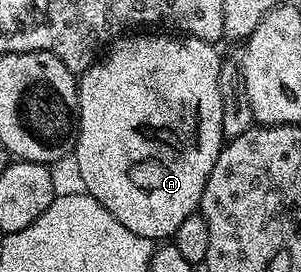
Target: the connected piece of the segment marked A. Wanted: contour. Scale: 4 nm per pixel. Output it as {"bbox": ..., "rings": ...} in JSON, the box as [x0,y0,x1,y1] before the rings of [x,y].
{"bbox":[73,33,225,241],"rings":[[[127,33],[114,40],[106,54],[96,58],[91,68],[78,76],[79,136],[75,142],[73,160],[75,159],[75,167],[79,170],[79,179],[83,182],[82,190],[92,195],[105,209],[109,209],[109,213],[113,213],[113,217],[117,217],[117,221],[121,221],[121,225],[125,225],[125,229],[129,229],[129,233],[137,237],[145,237],[152,241],[170,240],[175,234],[177,225],[181,225],[185,217],[198,212],[201,193],[205,193],[205,181],[209,181],[209,173],[225,142],[221,129],[219,49],[214,43],[184,37],[179,33]]]}

